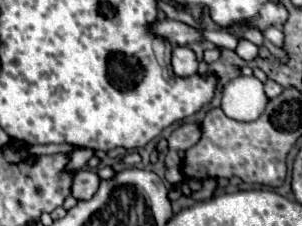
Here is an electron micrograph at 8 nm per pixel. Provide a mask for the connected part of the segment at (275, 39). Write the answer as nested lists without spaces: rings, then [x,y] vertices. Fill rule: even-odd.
[[[271,26],[271,28],[267,28],[267,30],[263,32],[263,36],[265,36],[271,44],[275,44],[275,46],[279,46],[279,48],[283,48],[283,46],[285,46],[285,34],[283,34],[283,30],[281,30],[281,28]]]

